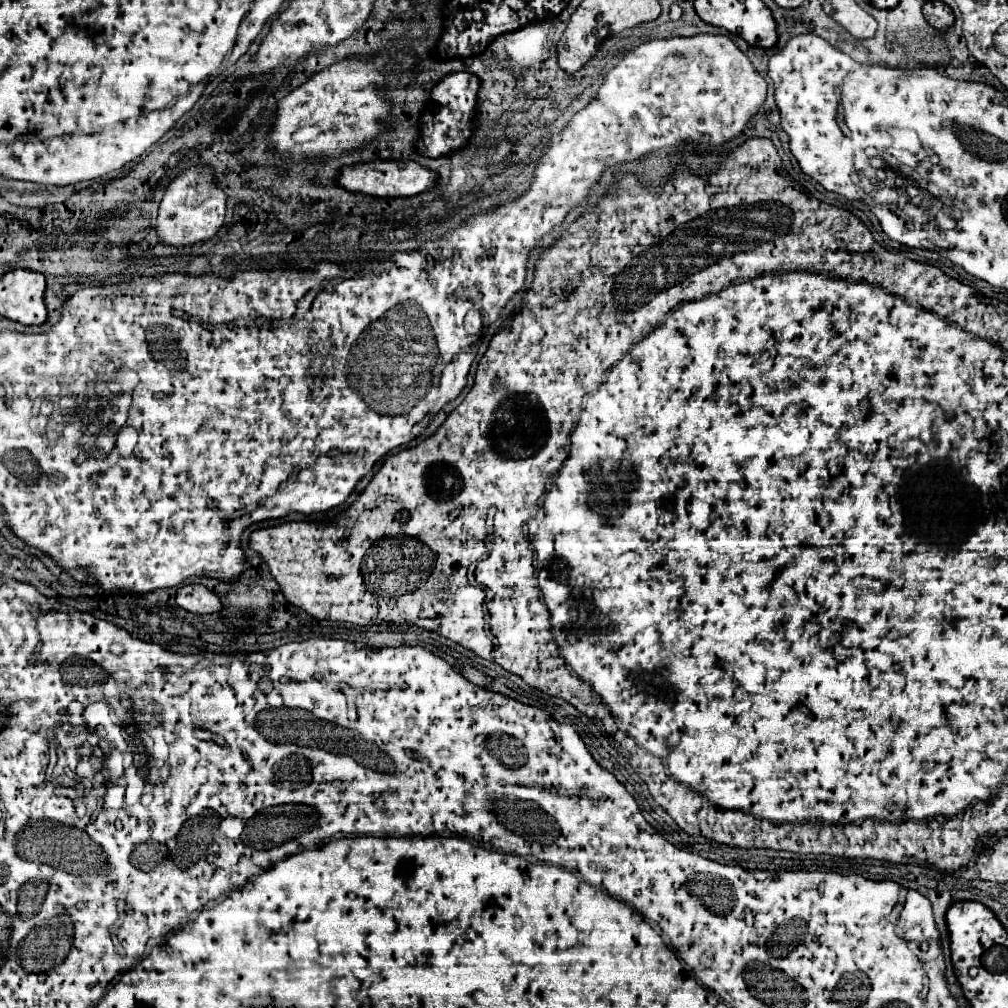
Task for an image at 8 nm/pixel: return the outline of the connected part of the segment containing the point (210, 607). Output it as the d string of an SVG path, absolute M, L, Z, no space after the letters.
M199 583L183 585L177 591L177 605L181 609L185 609L189 613L197 613L197 615L217 613L223 609L219 596Z

